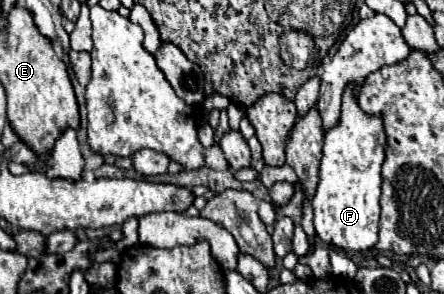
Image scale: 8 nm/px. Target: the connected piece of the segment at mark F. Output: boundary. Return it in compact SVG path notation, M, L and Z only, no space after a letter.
M348 87L342 99L342 119L338 127L324 133L324 149L320 161L320 181L312 201L316 235L324 243L342 247L344 251L366 253L378 243L380 219L380 167L384 159L386 133L382 119L366 115Z

